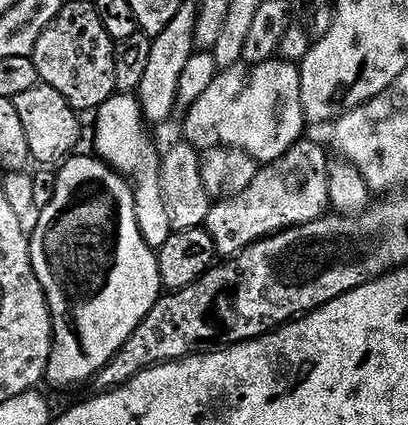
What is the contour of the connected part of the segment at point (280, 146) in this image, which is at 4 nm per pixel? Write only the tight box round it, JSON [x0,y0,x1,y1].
[184,61,306,165]

